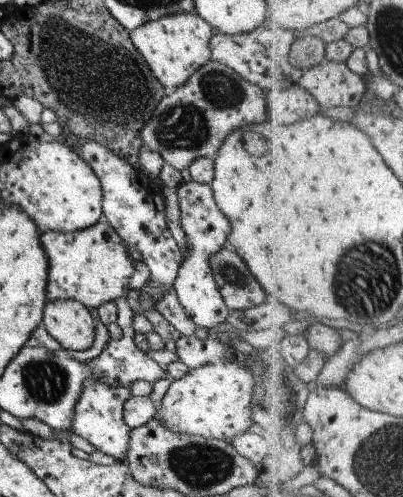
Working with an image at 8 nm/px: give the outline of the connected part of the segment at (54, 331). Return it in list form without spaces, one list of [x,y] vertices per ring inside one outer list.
[[[77,300],[45,302],[41,325],[62,349],[83,351],[93,343],[93,321],[89,310]]]

